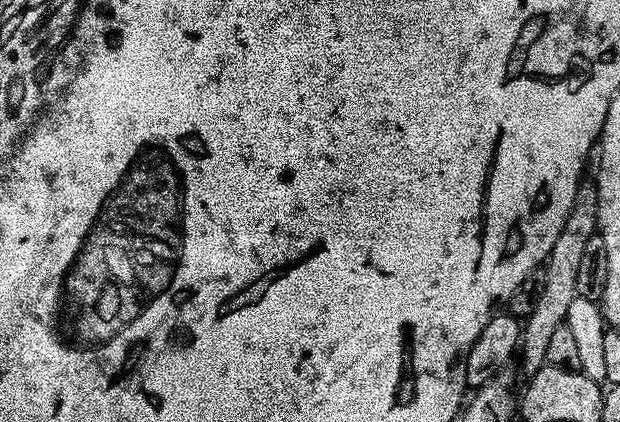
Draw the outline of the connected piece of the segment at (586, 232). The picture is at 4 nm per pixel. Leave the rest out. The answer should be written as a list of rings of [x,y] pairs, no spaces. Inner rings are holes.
[[[592,182],[581,183],[576,189],[576,201],[566,218],[566,226],[562,226],[562,234],[558,234],[558,242],[550,250],[547,260],[542,265],[544,285],[542,294],[534,306],[534,314],[530,314],[522,324],[522,339],[518,349],[518,357],[524,363],[525,373],[531,374],[543,368],[546,363],[546,345],[558,326],[566,321],[566,310],[570,310],[570,302],[578,295],[578,274],[588,255],[588,246],[593,243],[598,232],[598,197],[596,185]]]

